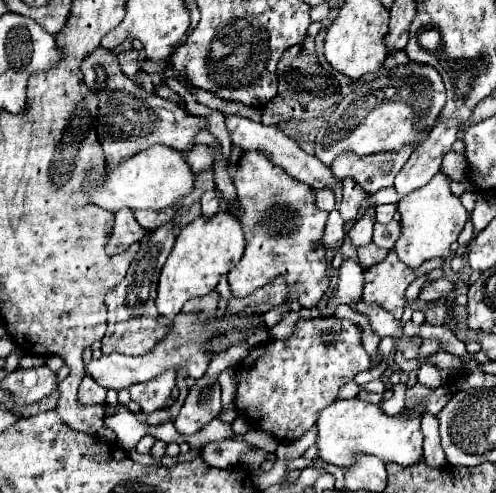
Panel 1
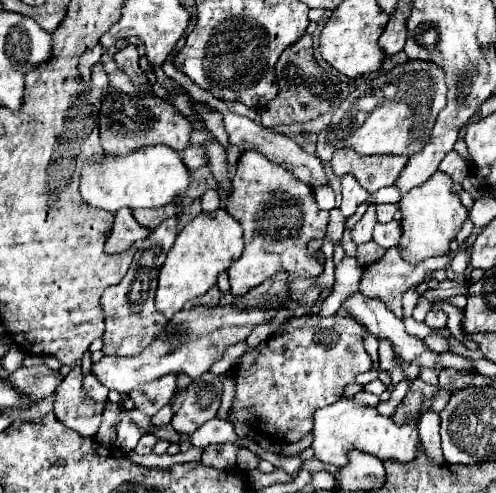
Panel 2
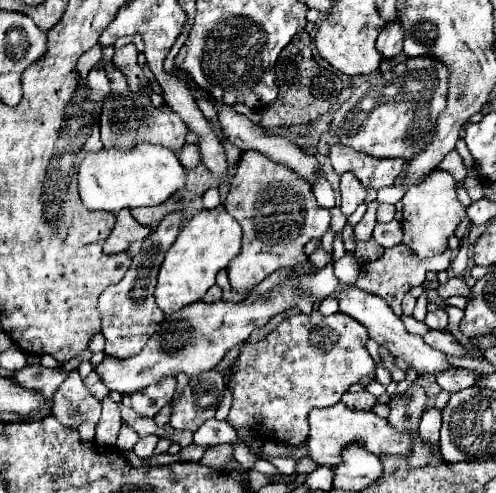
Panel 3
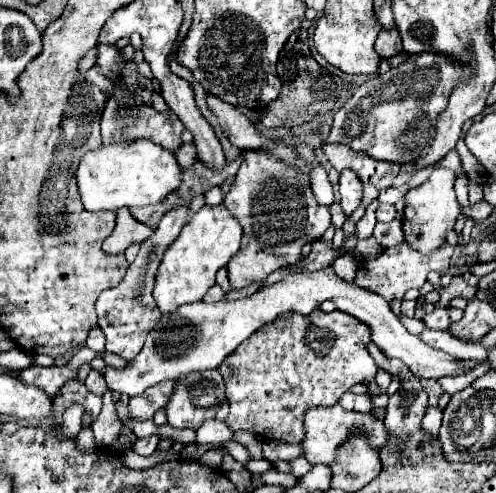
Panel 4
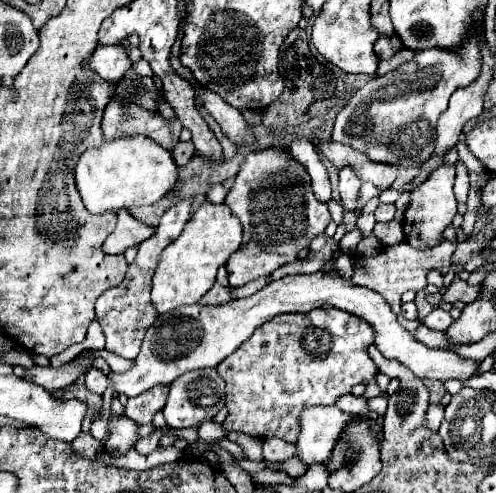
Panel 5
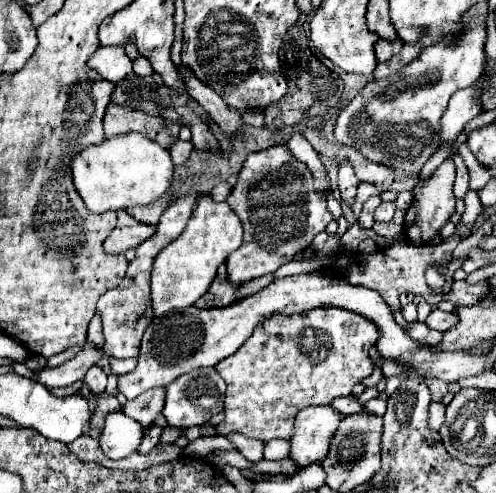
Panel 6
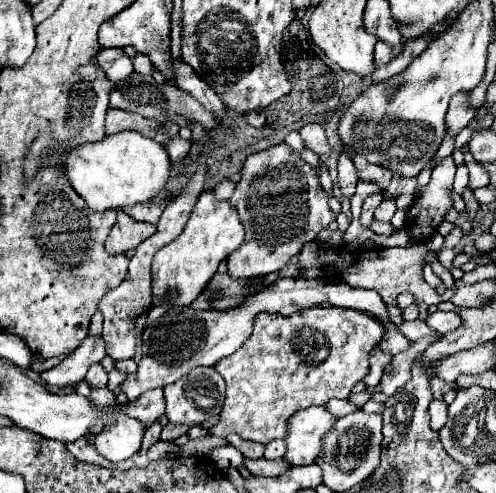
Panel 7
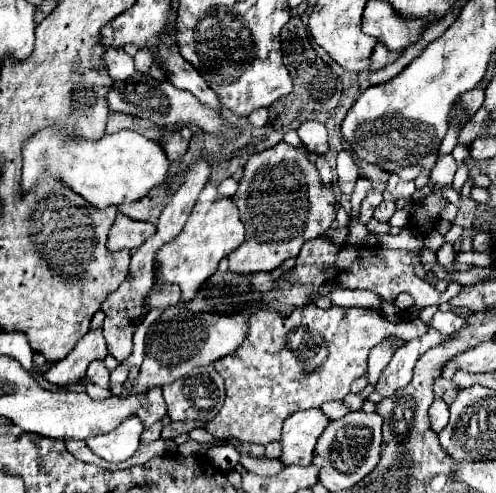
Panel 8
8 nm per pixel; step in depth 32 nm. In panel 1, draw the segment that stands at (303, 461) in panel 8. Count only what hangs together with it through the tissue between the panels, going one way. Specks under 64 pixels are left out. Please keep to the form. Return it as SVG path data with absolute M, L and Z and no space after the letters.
M358 398L336 400L320 412L316 428L318 458L340 468L350 466L354 462L354 454L372 454L384 462L396 462L402 466L410 466L422 458L424 436L420 432L420 414L386 416L380 412L378 404L366 404Z

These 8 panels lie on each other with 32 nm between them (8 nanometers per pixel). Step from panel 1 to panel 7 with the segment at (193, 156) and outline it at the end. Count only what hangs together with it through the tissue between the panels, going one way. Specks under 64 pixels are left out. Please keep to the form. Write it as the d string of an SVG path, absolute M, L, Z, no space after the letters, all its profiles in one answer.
M180 136L170 138L166 144L166 152L172 162L180 162L188 154L188 150L190 150L190 140L182 140Z

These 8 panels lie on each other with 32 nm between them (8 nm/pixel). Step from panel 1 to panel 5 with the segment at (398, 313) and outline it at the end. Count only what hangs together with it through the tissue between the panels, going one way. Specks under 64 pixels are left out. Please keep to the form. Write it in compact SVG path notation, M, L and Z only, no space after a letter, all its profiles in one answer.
M444 240L442 244L438 244L436 248L430 248L430 250L412 248L408 242L386 246L382 252L374 254L374 256L356 256L354 258L354 274L352 274L350 282L378 292L390 304L392 312L398 314L400 312L400 296L404 292L408 292L408 290L422 292L426 288L428 270L434 268L442 274L448 272L454 248L456 248L456 242L448 242L448 240Z

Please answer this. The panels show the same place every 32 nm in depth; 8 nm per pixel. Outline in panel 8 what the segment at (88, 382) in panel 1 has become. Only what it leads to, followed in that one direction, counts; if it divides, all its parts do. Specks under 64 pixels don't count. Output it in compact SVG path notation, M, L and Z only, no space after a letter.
M94 360L94 362L88 366L86 376L88 376L94 384L98 384L98 386L102 386L102 388L108 388L108 386L110 386L110 370L104 366L104 360Z

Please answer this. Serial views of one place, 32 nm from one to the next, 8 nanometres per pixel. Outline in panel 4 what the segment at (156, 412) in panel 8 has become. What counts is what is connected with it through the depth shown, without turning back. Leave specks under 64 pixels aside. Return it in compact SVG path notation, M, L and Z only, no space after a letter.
M164 382L164 384L148 388L140 396L130 398L130 402L128 402L130 416L140 422L150 420L158 410L162 410L166 406L168 396L172 394L172 388L174 388L174 382Z

